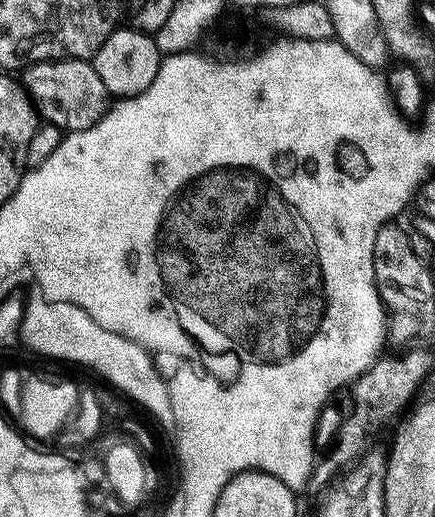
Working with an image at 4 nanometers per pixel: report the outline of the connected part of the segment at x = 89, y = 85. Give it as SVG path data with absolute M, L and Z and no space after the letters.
M54 59L52 63L34 63L22 72L21 82L35 102L40 116L68 132L84 131L97 125L109 110L105 81L97 77L94 66L86 59Z

